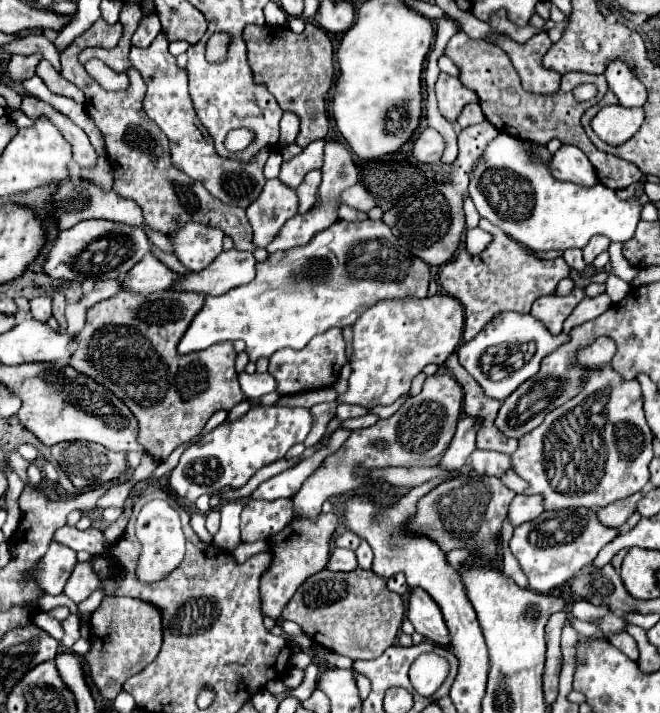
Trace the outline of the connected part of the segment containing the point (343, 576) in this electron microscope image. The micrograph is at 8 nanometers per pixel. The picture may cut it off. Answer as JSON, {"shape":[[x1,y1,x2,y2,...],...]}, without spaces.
{"shape":[[362,568,352,572,322,570,310,576,282,610,282,619,296,622,312,642,352,660,382,656,396,642,402,616,402,596,390,592,386,580,378,578,372,570]]}

